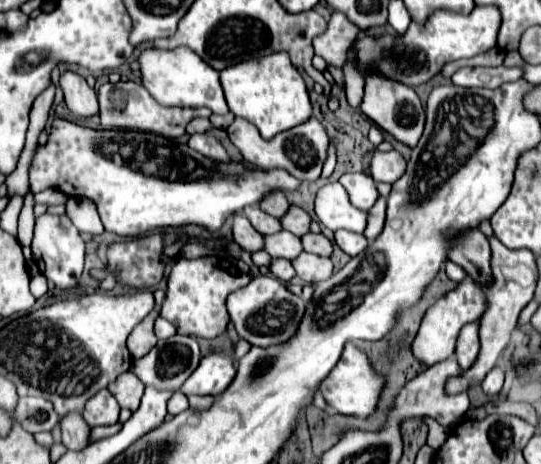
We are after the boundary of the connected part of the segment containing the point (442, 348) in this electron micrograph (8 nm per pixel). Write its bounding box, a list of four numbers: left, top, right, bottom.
[413,277,487,365]

